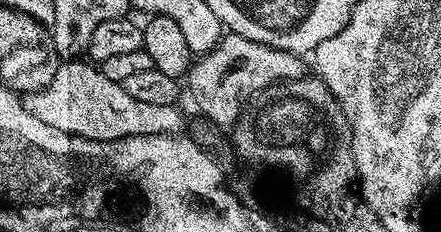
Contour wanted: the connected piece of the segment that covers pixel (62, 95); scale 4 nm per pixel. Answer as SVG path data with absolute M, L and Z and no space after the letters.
M87 60L64 61L44 90L26 95L25 105L37 120L52 128L61 128L66 134L98 142L146 134L178 135L183 126L183 114L178 105L162 106L133 100L133 96L125 92L122 82L109 80L98 65Z

